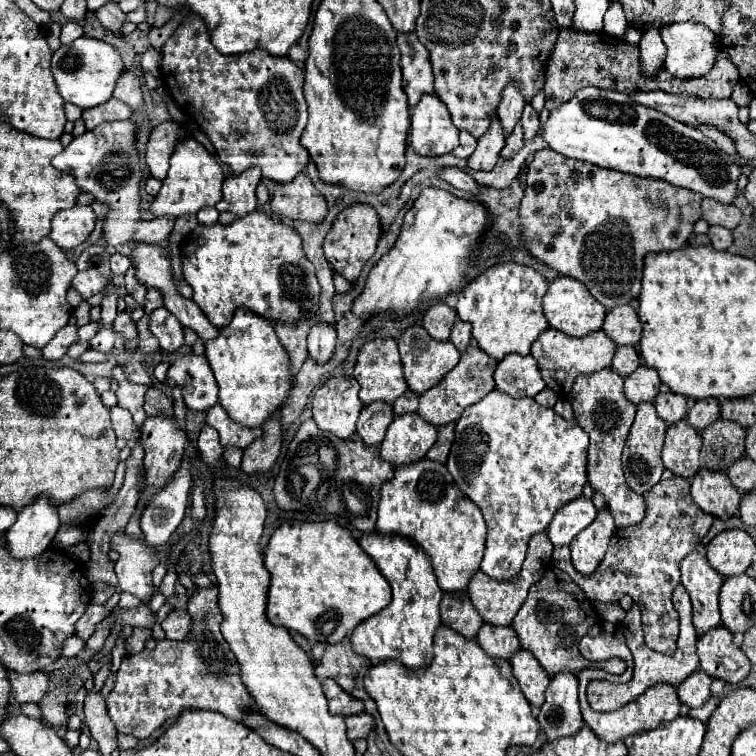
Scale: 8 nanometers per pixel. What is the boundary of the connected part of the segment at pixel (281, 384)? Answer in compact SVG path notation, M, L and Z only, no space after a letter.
M241 309L233 321L219 329L219 337L205 343L207 361L219 385L219 403L227 415L245 427L261 427L279 411L291 395L291 361L287 349L279 343L273 323Z

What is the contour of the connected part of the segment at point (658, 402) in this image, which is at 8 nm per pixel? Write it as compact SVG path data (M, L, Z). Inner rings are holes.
M661 391L655 399L655 407L657 415L665 421L665 425L679 423L687 417L687 397L673 391Z

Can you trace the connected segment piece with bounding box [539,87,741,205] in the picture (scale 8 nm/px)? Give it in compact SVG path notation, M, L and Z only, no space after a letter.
M587 87L557 107L539 135L553 151L589 161L599 167L623 171L637 177L663 179L675 187L685 187L719 203L733 203L741 167L701 131L687 127L669 115L635 103L629 95Z

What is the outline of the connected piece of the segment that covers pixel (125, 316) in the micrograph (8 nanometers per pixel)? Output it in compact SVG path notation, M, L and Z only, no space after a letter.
M123 311L123 313L119 313L115 317L113 329L117 333L121 333L125 339L135 339L137 337L137 327L135 327L135 323L133 323L133 319L131 319L131 315L127 311Z

